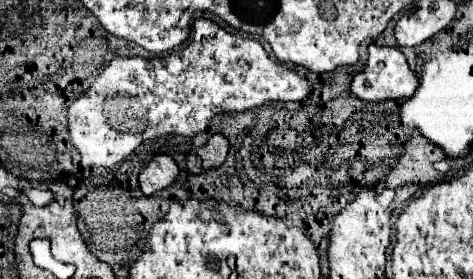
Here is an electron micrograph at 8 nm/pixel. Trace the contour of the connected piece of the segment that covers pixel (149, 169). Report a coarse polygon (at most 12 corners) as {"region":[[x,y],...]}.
{"region":[[155,156],[139,174],[145,196],[169,188],[179,176],[171,156]]}

